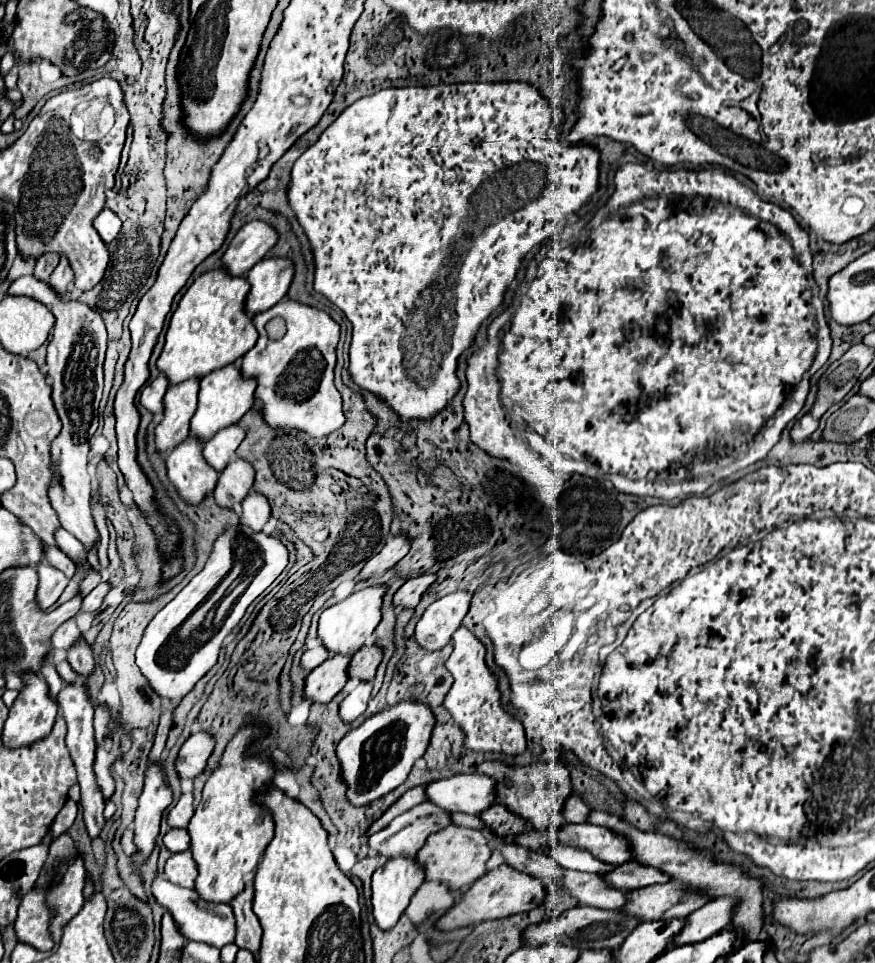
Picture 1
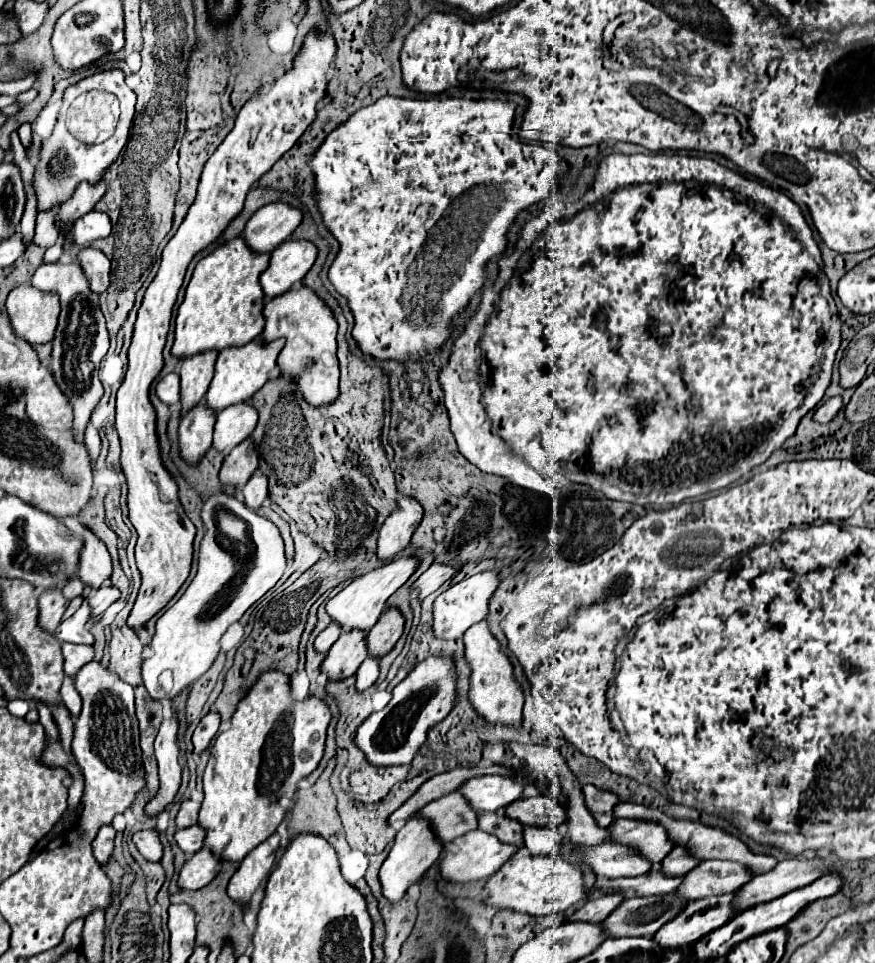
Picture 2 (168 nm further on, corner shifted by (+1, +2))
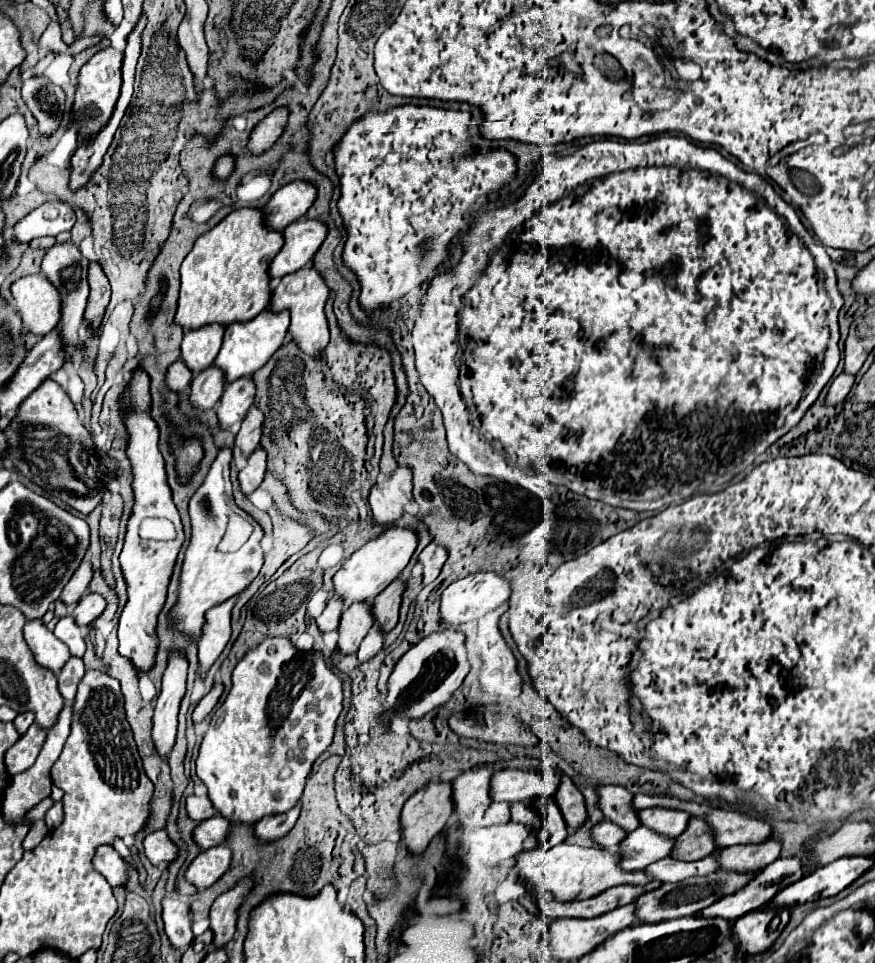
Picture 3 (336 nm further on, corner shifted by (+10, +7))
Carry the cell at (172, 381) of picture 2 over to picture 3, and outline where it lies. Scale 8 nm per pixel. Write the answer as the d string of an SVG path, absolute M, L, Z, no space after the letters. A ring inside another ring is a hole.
M176 360L172 366L168 366L164 382L166 382L168 390L180 392L180 390L184 390L190 384L190 378L192 378L192 372L186 370L186 366L184 366L182 360Z

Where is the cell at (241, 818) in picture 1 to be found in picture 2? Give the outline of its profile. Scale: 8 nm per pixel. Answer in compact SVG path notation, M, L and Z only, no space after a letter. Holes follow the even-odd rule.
M271 669L259 675L259 681L255 681L251 691L247 691L245 697L237 703L237 709L231 717L231 727L223 733L217 733L209 763L205 767L205 799L199 813L199 825L207 829L205 845L213 853L239 863L253 847L277 831L287 813L279 801L283 797L295 801L297 783L317 769L325 753L327 727L331 723L331 717L333 715L329 711L329 705L315 695L309 695L303 701L295 701L291 697L291 681L287 675L283 675L283 671Z

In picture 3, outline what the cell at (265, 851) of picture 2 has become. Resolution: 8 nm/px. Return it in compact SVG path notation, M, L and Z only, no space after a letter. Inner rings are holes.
M294 806L292 810L284 812L284 814L276 814L274 818L262 818L262 822L254 824L254 836L262 842L262 844L270 844L282 836L286 836L298 818L298 806Z

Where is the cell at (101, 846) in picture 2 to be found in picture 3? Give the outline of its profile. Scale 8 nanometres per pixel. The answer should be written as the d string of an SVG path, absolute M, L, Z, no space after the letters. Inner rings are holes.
M108 844L98 846L96 856L94 856L94 868L112 884L112 886L122 886L126 882L126 866L122 856Z

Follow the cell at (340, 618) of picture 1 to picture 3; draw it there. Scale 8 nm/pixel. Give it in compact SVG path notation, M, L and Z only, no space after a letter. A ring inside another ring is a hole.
M388 528L382 536L370 540L358 552L354 552L334 574L334 594L344 602L344 608L348 608L352 602L370 602L370 598L376 598L388 584L398 578L398 574L410 562L416 546L418 538L410 528Z

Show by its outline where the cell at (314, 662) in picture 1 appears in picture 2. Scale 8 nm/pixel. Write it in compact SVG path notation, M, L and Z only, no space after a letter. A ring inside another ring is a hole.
M331 621L329 627L325 627L325 629L317 635L317 639L315 639L315 649L321 651L321 653L327 653L327 651L331 649L331 645L339 639L339 635L341 635L339 625L337 625L335 621Z

